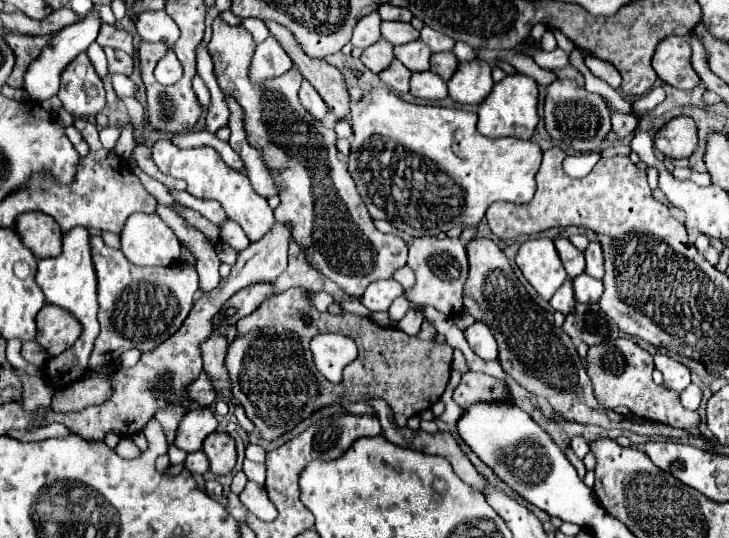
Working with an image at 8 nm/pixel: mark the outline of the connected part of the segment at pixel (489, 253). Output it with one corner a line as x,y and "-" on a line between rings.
472,239
468,243
470,273
464,285
464,309
480,323
488,325
498,341
498,359
502,369
536,397
548,399
552,409
564,419
582,425
598,425
604,429
626,429
638,435
662,435
662,425
636,415
618,415
598,405
592,383
586,375
582,359
572,339
554,325
554,315
532,301
522,283
510,273
510,263
498,245
490,239

